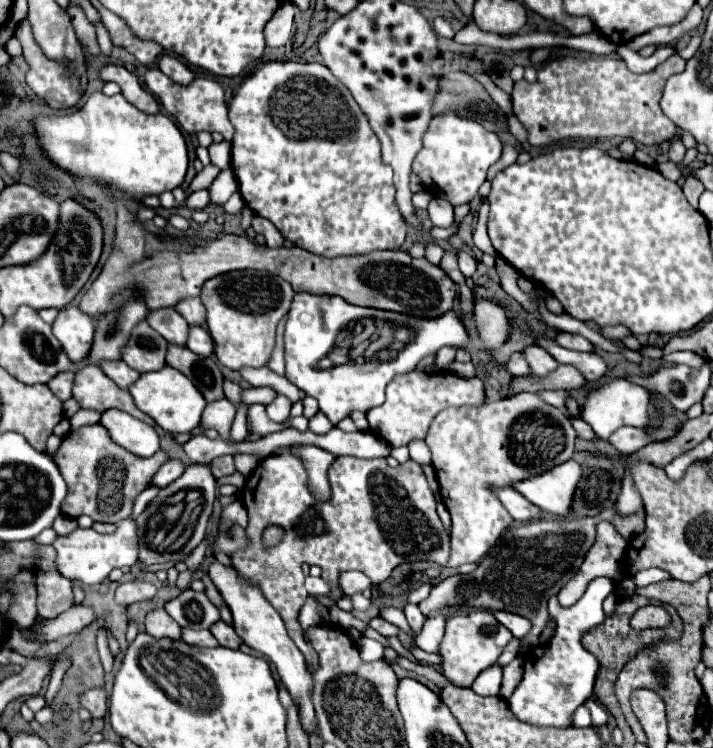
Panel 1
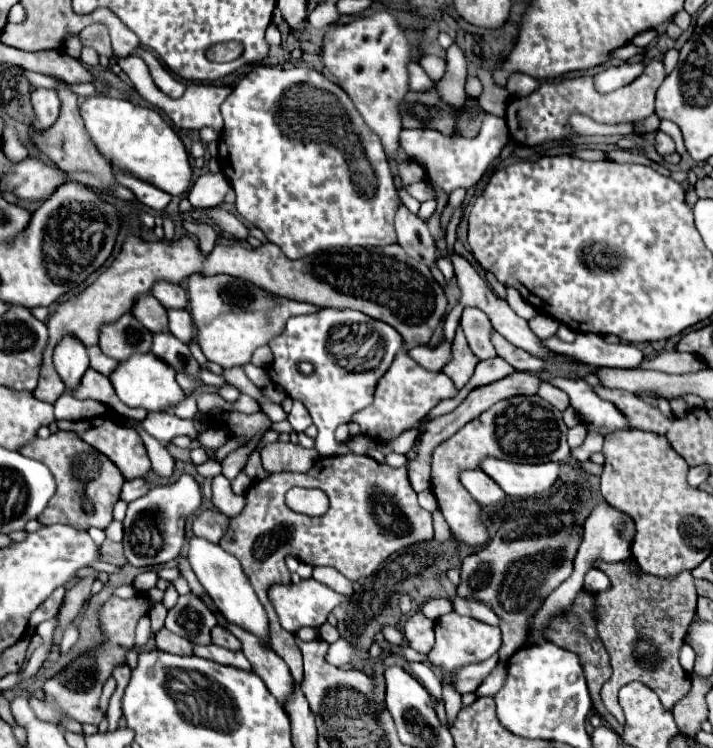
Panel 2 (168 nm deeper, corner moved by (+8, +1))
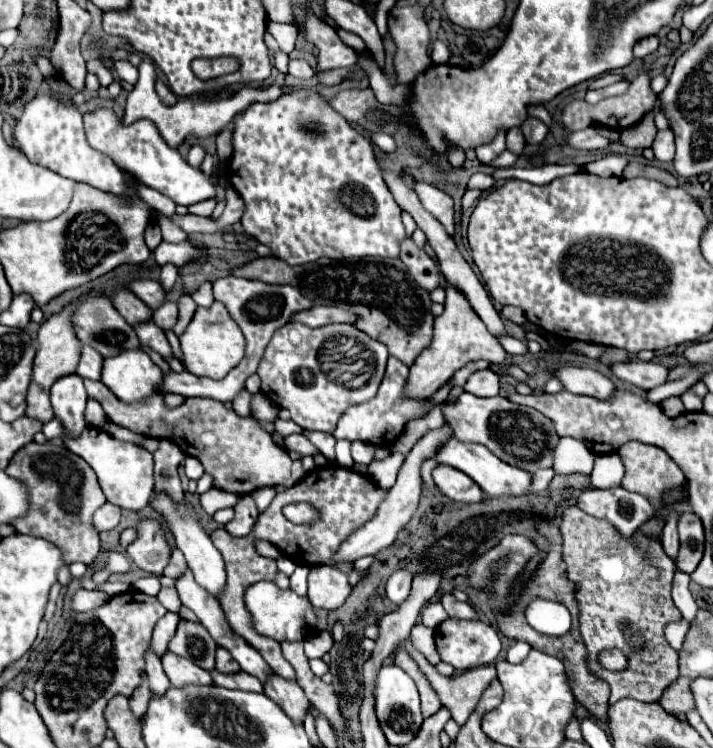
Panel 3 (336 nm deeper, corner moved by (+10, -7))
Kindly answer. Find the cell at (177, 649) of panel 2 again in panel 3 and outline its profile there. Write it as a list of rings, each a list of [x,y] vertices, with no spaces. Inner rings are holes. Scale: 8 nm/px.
[[[171,651],[163,653],[161,663],[163,663],[165,675],[169,677],[171,685],[175,685],[175,687],[183,687],[189,683],[195,683],[195,685],[211,685],[213,683],[211,675],[205,669],[197,667],[195,663],[189,663],[189,659],[181,659],[179,655],[173,655]]]

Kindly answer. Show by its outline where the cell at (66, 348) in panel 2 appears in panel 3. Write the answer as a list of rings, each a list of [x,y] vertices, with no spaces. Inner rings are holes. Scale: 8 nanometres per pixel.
[[[63,375],[57,379],[51,387],[51,405],[55,411],[55,417],[63,423],[67,435],[79,435],[87,423],[83,419],[87,393],[83,387],[83,379],[73,375]]]

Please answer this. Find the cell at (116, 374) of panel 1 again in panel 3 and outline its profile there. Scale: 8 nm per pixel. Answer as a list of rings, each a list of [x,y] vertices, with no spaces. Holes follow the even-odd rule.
[[[83,347],[81,361],[77,367],[77,373],[87,379],[101,379],[101,369],[103,369],[103,357],[93,349],[93,347]]]

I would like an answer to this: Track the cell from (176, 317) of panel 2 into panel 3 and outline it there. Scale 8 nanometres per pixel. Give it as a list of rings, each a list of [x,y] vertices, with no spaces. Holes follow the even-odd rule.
[[[165,301],[159,309],[153,311],[153,323],[157,327],[161,327],[163,331],[169,331],[175,327],[177,323],[177,303],[171,303],[171,301]]]

